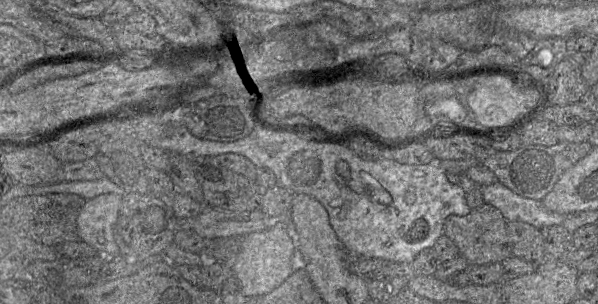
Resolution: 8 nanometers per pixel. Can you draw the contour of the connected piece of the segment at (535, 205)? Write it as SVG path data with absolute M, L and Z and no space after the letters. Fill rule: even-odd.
M498 181L480 187L484 203L497 208L507 222L521 221L543 229L565 220L565 215L548 210L542 201L522 197Z

